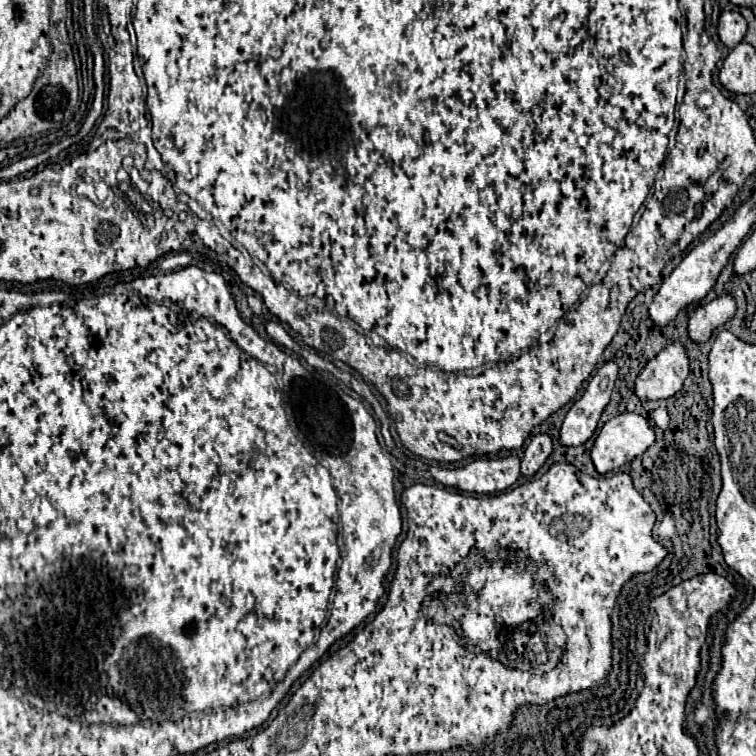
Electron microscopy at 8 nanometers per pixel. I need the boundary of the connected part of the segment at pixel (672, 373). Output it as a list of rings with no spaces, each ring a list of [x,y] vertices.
[[[672,342],[652,358],[636,378],[634,392],[640,400],[670,398],[688,378],[688,354],[682,342]]]

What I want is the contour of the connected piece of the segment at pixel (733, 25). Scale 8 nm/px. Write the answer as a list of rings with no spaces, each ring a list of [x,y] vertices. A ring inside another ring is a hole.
[[[722,12],[720,22],[718,22],[718,36],[722,40],[724,46],[734,48],[736,44],[740,44],[744,40],[746,34],[746,20],[740,12]]]

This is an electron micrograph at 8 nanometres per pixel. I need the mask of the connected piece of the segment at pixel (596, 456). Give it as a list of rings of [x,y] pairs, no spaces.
[[[624,412],[624,414],[618,414],[616,418],[608,420],[602,430],[598,432],[596,436],[596,442],[590,450],[590,456],[592,456],[592,462],[598,470],[598,474],[608,474],[616,468],[620,468],[622,464],[626,462],[632,462],[636,456],[640,456],[642,452],[646,452],[648,446],[652,446],[656,440],[656,434],[654,434],[654,428],[650,426],[650,422],[640,416],[640,414],[634,414],[634,412]]]

